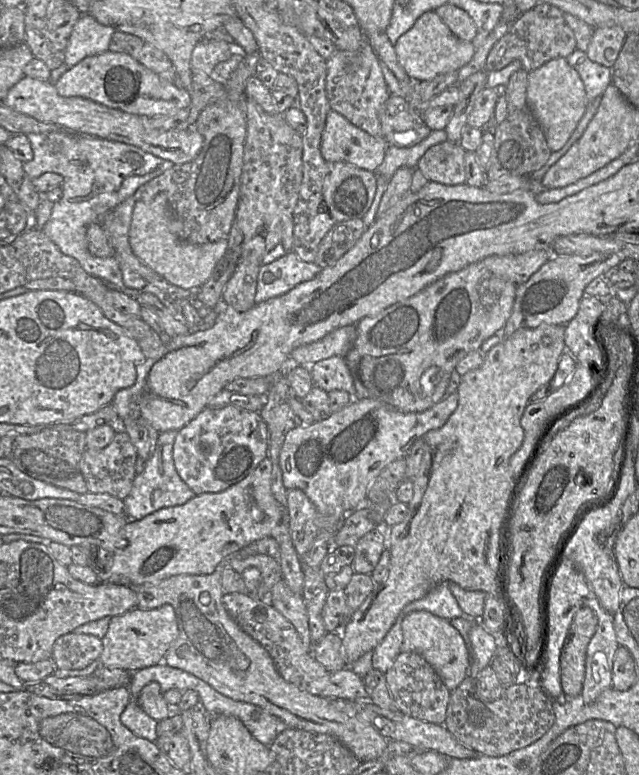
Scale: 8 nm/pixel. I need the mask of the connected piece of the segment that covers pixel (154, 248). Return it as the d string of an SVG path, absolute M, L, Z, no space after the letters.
M165 192L151 201L136 201L129 231L133 253L169 283L183 289L201 287L212 275L214 268L226 253L228 239L207 244L191 244L180 239L181 223L171 212Z

